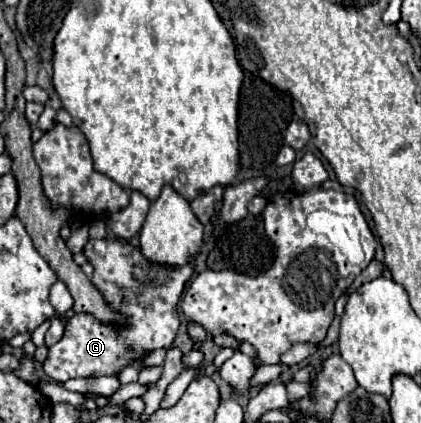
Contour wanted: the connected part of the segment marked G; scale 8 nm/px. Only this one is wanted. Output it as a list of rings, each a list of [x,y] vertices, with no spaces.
[[[89,240],[83,252],[95,268],[91,282],[101,290],[107,304],[129,316],[129,328],[121,332],[121,328],[109,328],[89,314],[75,314],[65,326],[63,338],[49,346],[49,354],[43,362],[45,374],[55,382],[65,382],[69,378],[115,376],[123,366],[137,360],[141,352],[169,348],[181,324],[177,304],[185,282],[193,274],[193,264],[181,268],[149,264],[139,248],[133,248],[123,240]]]

